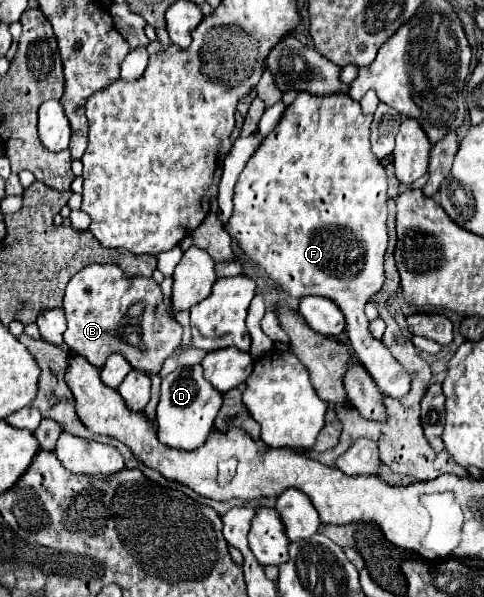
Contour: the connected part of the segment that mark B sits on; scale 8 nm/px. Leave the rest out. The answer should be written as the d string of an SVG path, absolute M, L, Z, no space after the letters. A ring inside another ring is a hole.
M87 265L71 277L63 295L63 309L67 317L65 343L73 353L87 357L95 367L103 367L111 353L121 353L133 369L147 375L159 373L163 361L181 343L181 325L165 311L159 283L147 277L127 277L119 265ZM163 327L163 345L155 343Z

